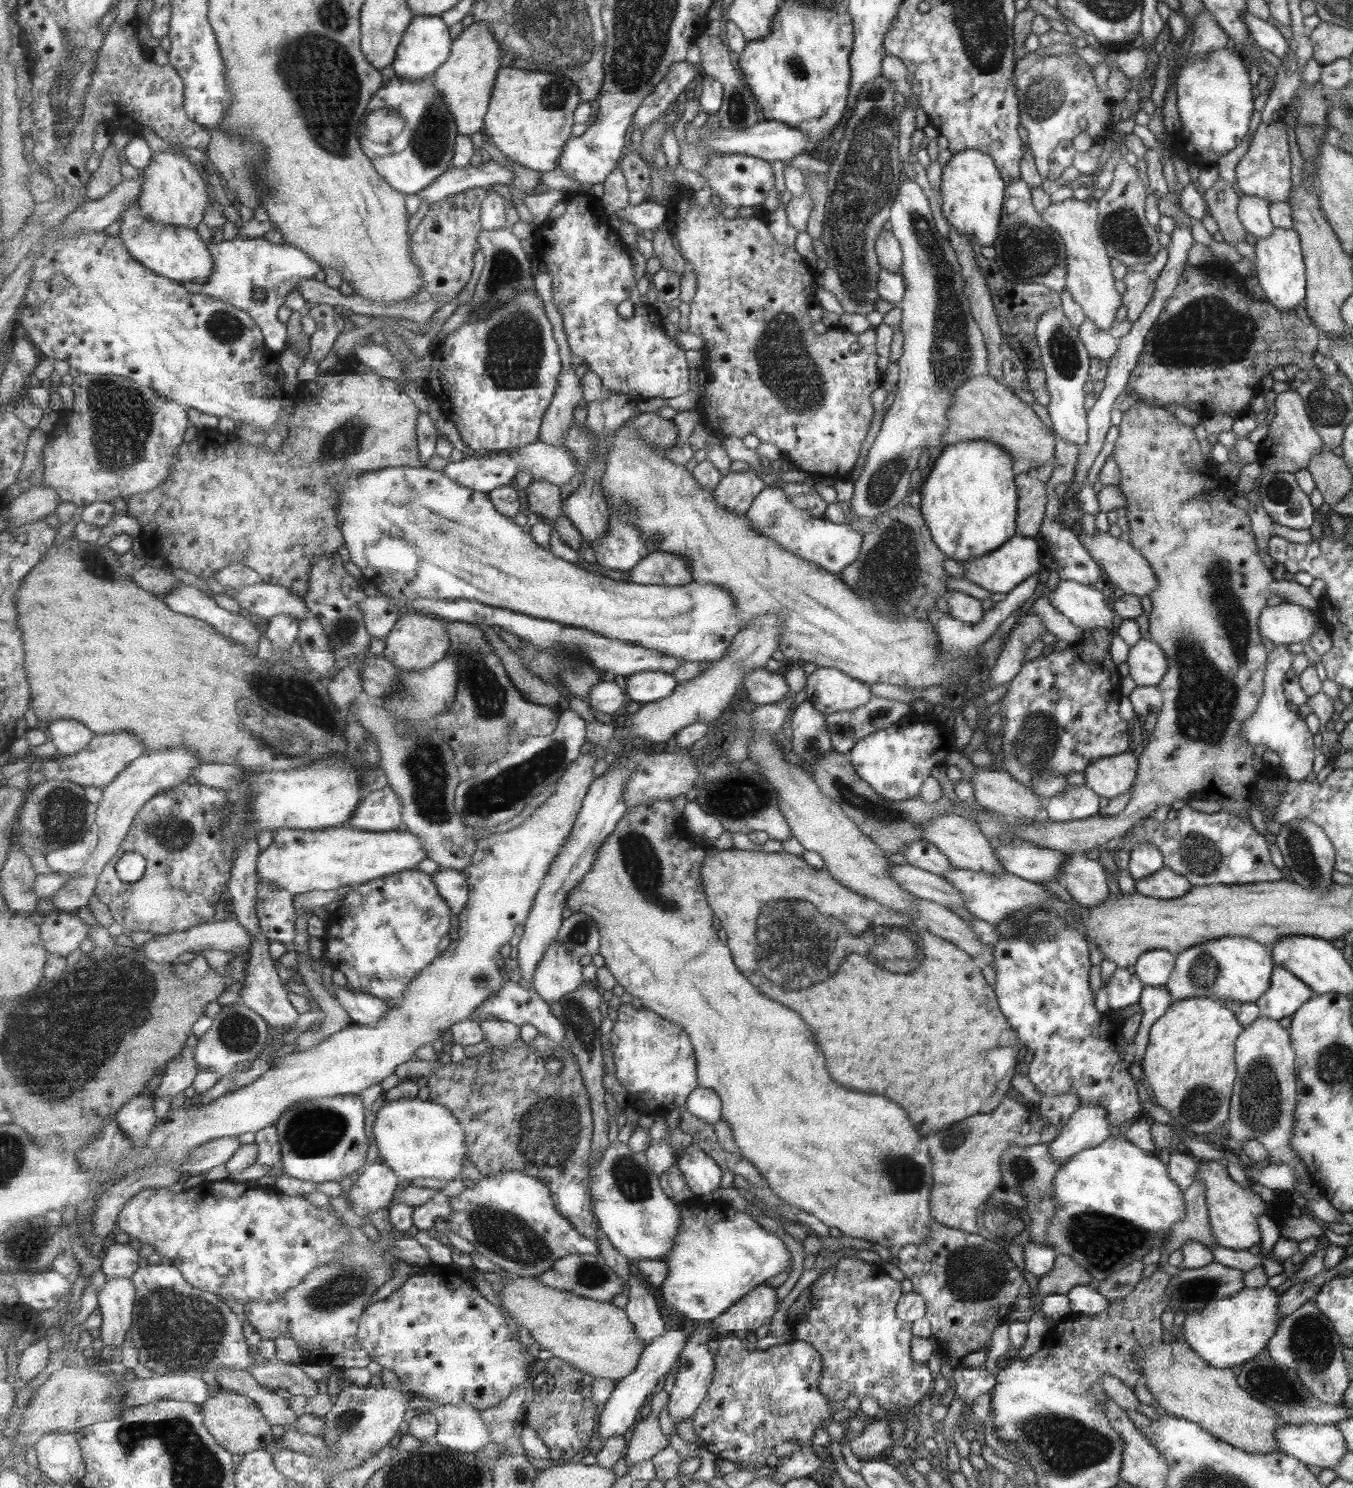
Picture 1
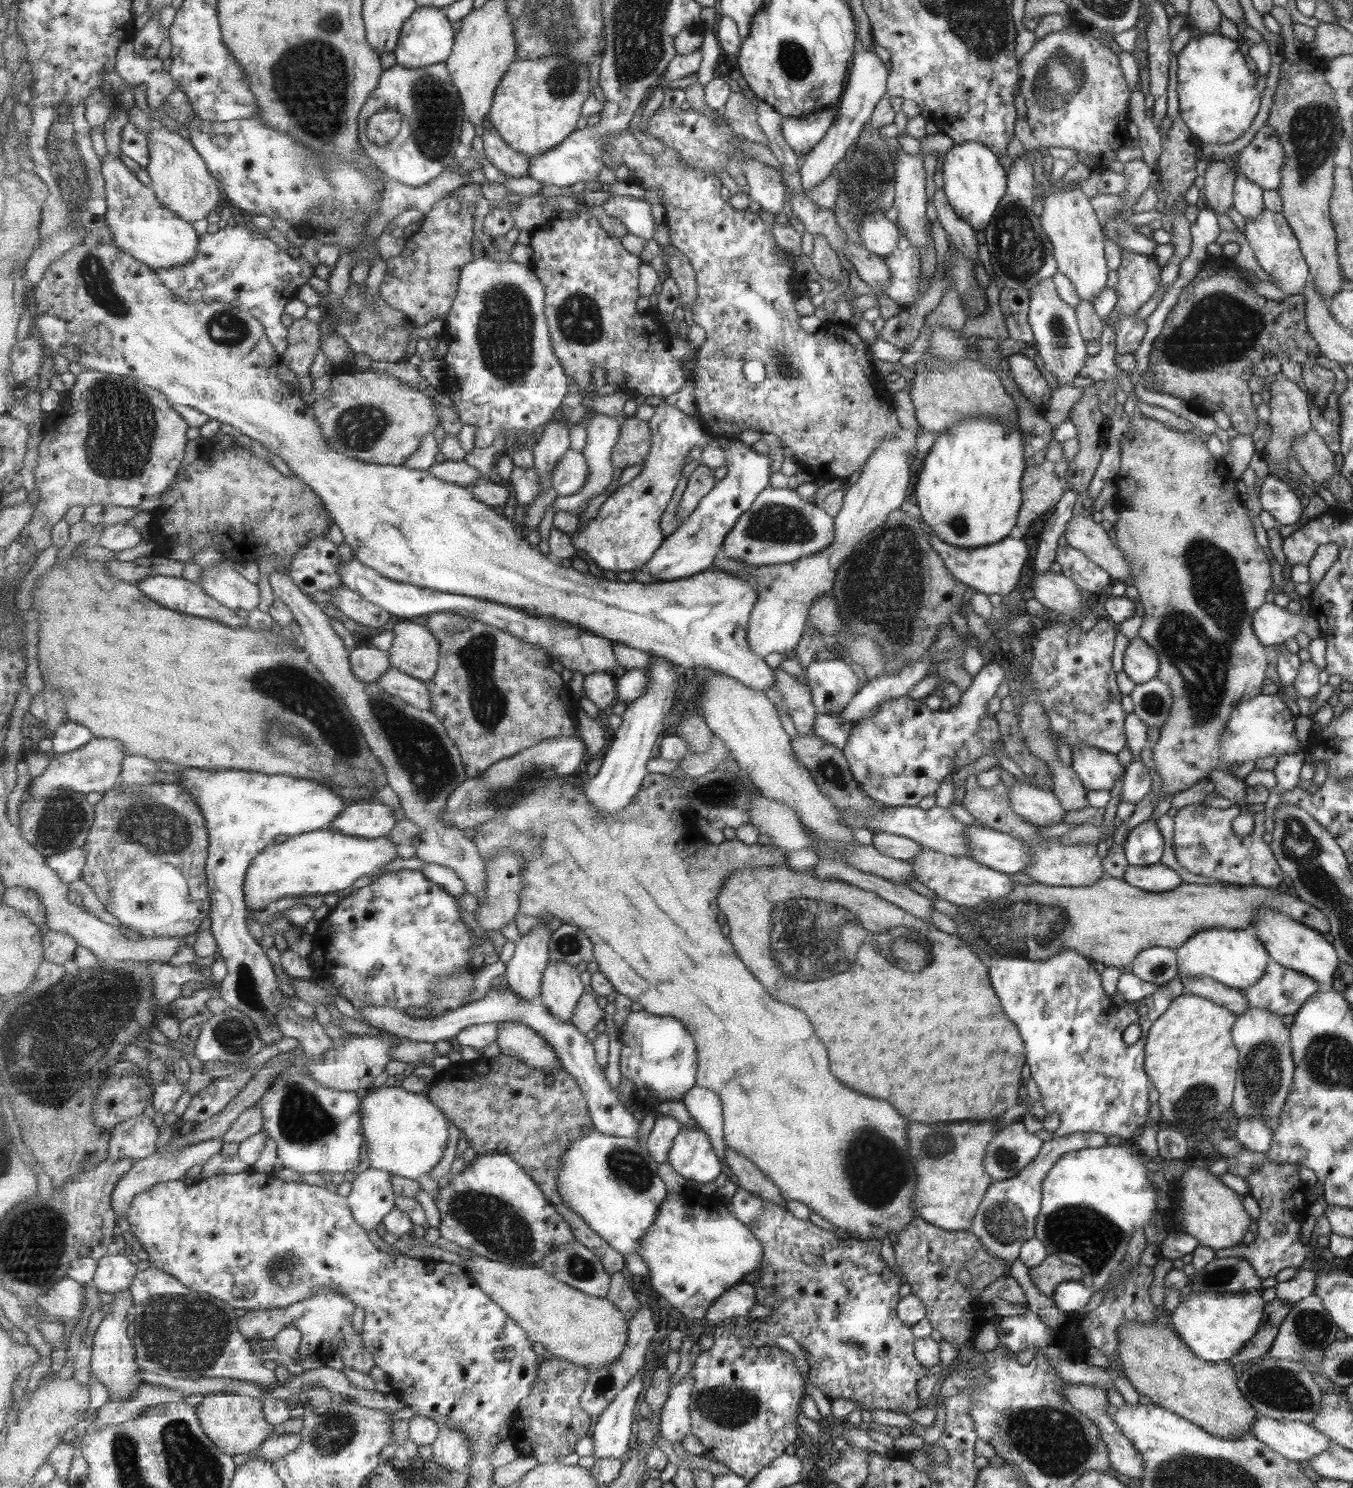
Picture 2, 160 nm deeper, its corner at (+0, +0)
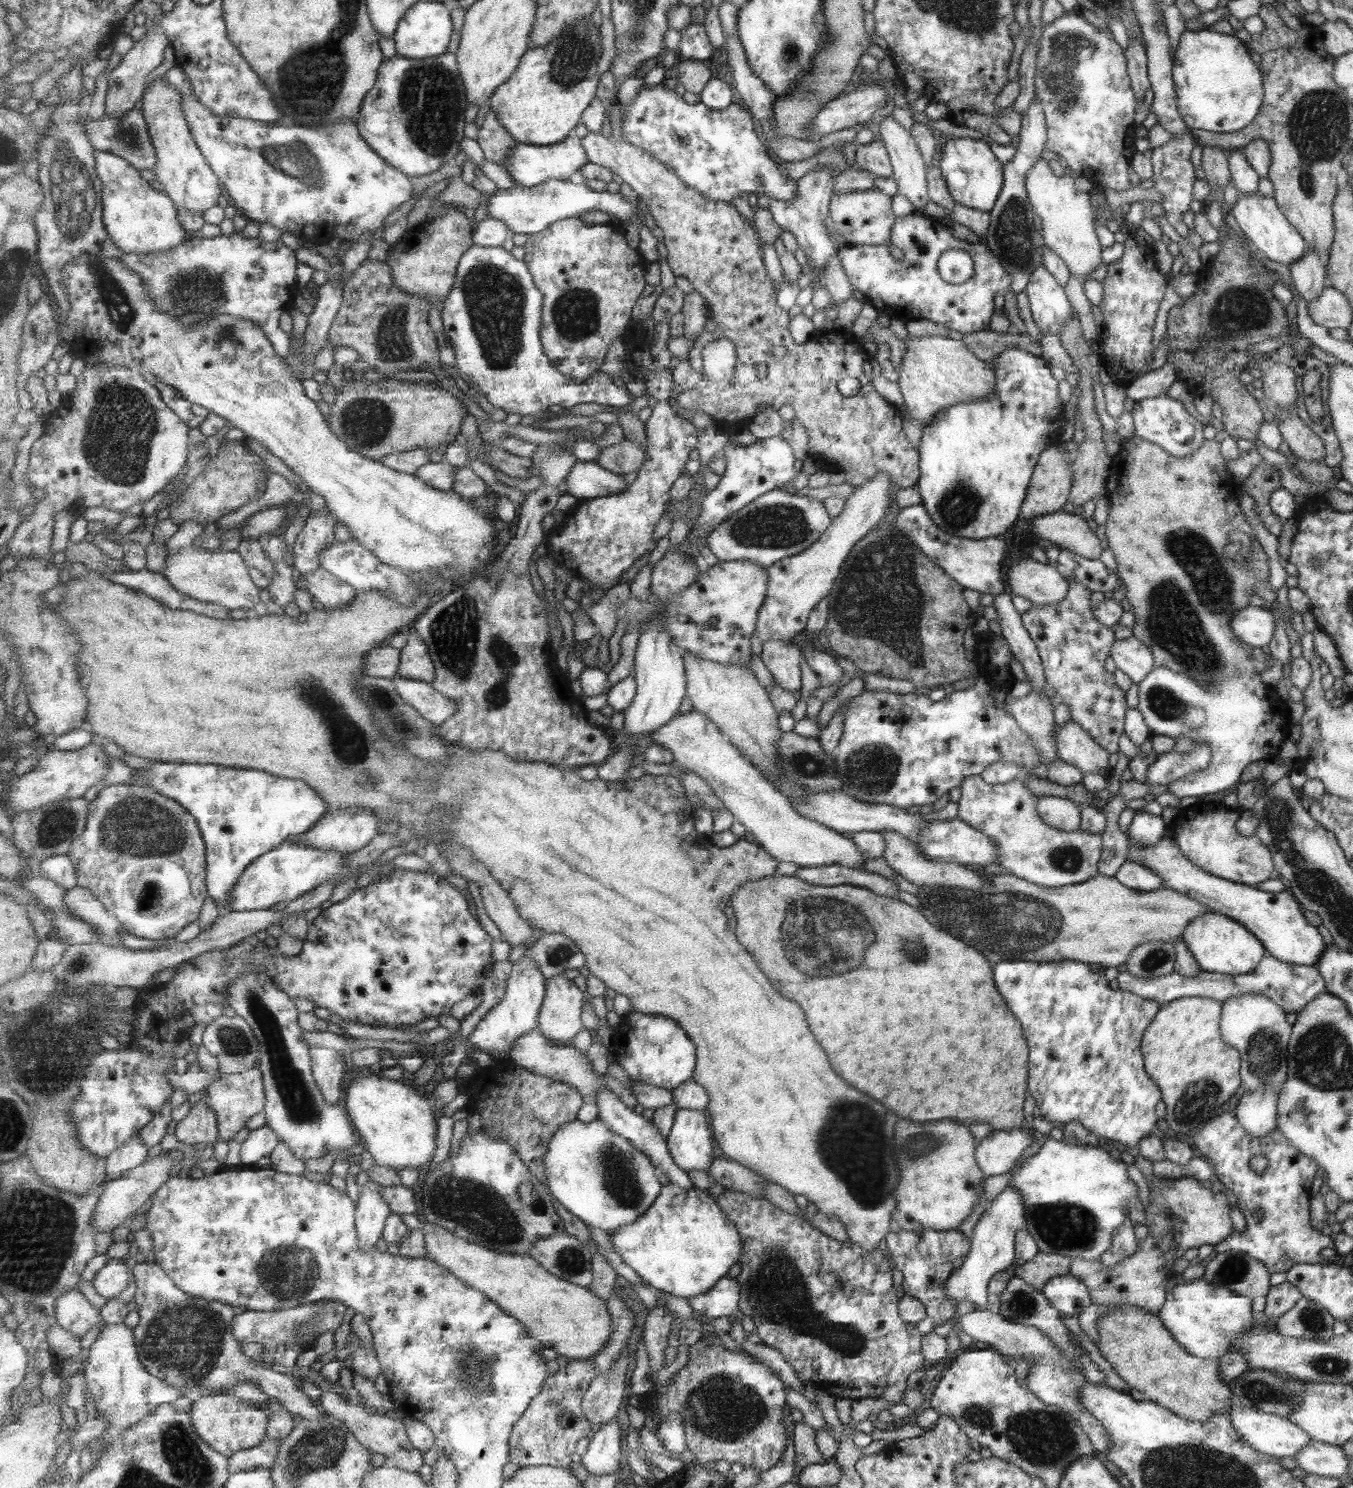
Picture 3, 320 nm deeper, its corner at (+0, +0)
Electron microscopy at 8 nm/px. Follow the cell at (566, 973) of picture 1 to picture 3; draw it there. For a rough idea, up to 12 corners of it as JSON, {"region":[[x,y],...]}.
{"region":[[563,975],[548,979],[540,1031],[574,1046],[588,997]]}

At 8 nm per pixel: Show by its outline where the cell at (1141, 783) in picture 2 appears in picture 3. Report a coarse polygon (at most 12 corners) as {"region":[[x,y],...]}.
{"region":[[1203,742],[1186,753],[1161,753],[1145,784],[1168,785],[1210,761]]}

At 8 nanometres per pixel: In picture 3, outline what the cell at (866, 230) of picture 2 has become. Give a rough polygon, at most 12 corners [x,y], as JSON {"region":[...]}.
{"region":[[876,188],[833,195],[843,243],[889,244],[891,198]]}

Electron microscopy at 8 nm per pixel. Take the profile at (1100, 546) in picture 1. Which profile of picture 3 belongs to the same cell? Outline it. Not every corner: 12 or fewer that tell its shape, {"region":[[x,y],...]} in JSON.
{"region":[[1059,510],[1031,518],[1033,536],[1091,560],[1102,552],[1081,515]]}

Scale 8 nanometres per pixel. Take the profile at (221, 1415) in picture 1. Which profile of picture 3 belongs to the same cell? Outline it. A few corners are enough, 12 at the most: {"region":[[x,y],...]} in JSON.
{"region":[[218,1392],[188,1411],[199,1437],[225,1456],[268,1438],[270,1415]]}

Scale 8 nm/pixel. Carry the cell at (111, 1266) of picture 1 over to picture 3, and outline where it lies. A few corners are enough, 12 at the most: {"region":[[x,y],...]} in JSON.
{"region":[[110,1259],[97,1274],[94,1288],[101,1298],[121,1296],[136,1282],[133,1268]]}

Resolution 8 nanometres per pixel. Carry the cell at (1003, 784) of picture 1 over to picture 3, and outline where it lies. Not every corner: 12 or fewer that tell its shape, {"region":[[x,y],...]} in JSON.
{"region":[[1055,796],[1037,797],[1036,808],[1051,828],[1076,831],[1081,808]]}

